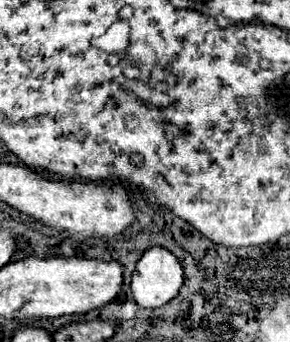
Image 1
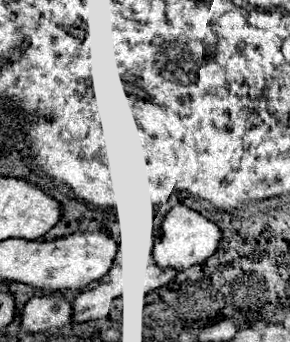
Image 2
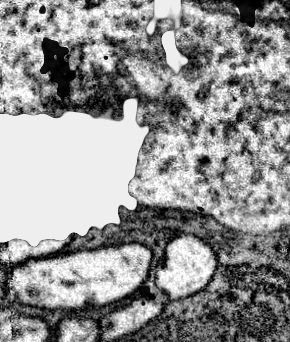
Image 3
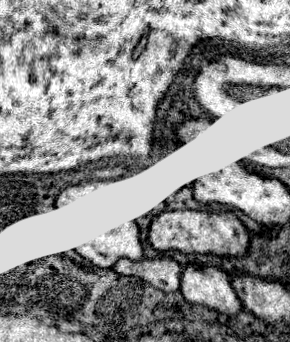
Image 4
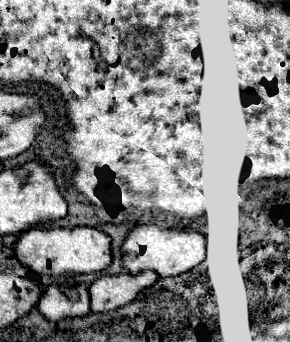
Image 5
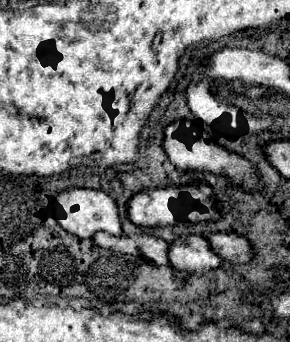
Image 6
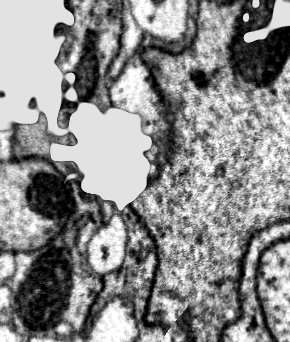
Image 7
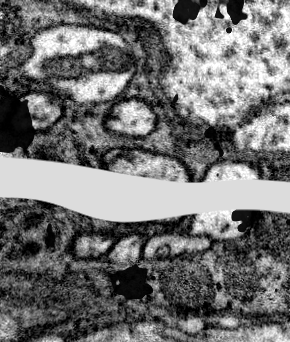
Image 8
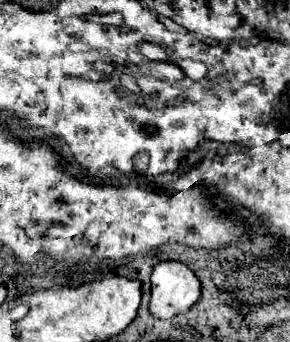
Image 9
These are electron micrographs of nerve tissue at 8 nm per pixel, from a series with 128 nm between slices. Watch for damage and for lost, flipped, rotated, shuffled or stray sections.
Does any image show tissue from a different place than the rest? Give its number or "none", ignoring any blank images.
7

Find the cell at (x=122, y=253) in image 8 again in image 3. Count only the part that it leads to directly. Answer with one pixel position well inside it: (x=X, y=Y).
(x=75, y=336)

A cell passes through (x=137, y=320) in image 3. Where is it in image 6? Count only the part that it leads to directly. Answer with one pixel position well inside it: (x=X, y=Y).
(x=153, y=249)

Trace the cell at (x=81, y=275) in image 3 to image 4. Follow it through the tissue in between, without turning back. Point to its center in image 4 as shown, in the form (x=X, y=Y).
(x=193, y=231)

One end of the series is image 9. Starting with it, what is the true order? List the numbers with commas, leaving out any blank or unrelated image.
9, 1, 3, 2, 5, 4, 6, 8

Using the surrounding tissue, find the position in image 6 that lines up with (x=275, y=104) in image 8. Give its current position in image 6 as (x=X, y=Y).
(x=36, y=115)

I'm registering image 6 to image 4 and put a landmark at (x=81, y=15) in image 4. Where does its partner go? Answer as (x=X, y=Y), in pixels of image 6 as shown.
(x=94, y=37)

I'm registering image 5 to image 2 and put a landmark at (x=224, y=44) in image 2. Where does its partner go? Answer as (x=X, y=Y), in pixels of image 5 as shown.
(x=178, y=42)

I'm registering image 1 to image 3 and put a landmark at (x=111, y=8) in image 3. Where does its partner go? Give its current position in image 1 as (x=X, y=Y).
(x=100, y=6)

